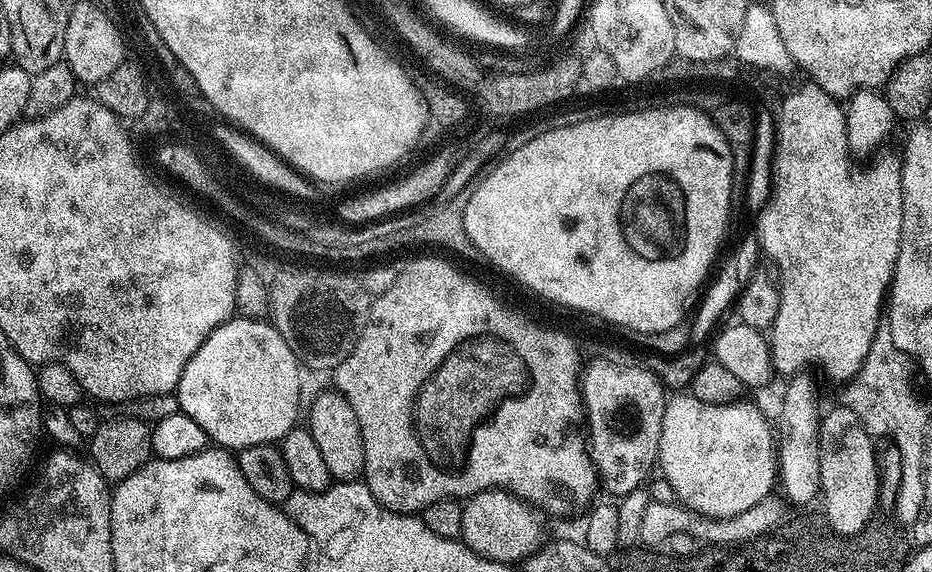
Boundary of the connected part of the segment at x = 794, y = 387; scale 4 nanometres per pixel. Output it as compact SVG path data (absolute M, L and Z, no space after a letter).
M798 378L789 381L788 389L784 392L784 429L778 432L778 484L784 492L796 504L808 504L812 499L821 495L820 475L820 421L821 409L816 409L816 394L806 381Z

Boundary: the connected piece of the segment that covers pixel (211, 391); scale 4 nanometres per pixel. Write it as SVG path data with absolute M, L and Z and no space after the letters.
M233 318L222 326L218 326L218 330L214 330L210 334L210 338L206 338L206 342L202 342L202 346L198 346L198 350L194 354L194 358L190 358L190 362L186 362L186 370L182 370L182 378L178 382L175 395L180 403L180 411L185 412L190 418L194 418L194 422L198 422L198 426L202 426L202 430L206 430L209 441L213 445L229 450L239 450L246 446L258 446L259 444L276 444L284 439L284 435L290 429L297 427L299 418L302 416L302 404L300 408L300 372L302 373L302 364L297 360L296 355L290 350L290 346L286 342L286 338L282 334L278 334L278 330L267 319L245 320L243 318Z

